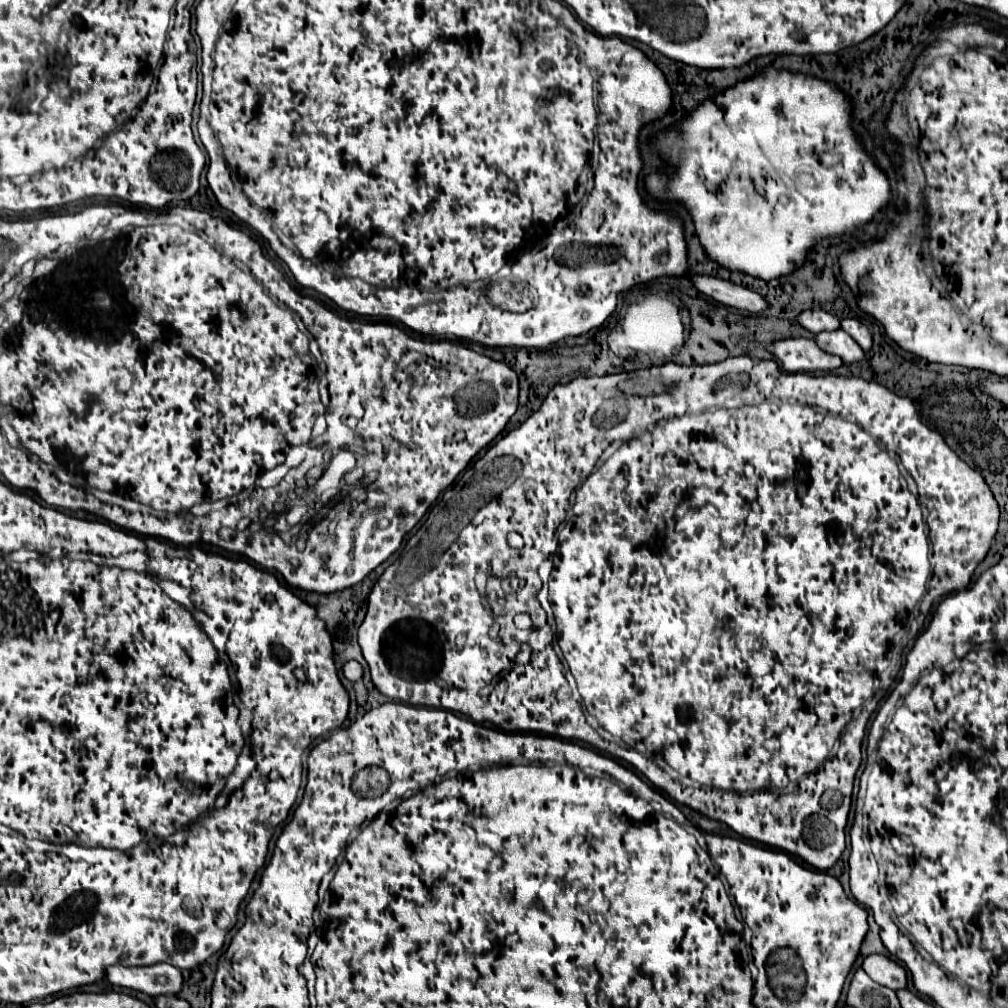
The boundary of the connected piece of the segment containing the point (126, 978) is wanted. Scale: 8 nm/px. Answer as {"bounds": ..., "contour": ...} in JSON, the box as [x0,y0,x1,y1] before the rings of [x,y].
{"bounds":[107,964,183,998],"contour":[[[169,964],[145,966],[145,968],[127,968],[111,966],[107,980],[115,986],[125,986],[149,994],[153,998],[163,994],[179,994],[183,988],[183,974],[179,968]]]}

